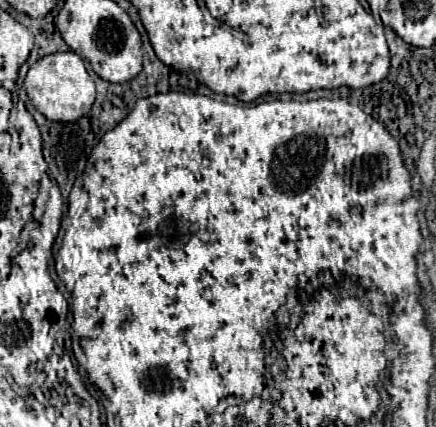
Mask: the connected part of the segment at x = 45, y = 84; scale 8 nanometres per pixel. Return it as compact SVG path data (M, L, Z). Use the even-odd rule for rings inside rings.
M75 51L51 53L39 59L29 67L29 73L23 85L35 109L51 121L63 121L63 123L77 121L83 115L87 115L91 111L91 105L95 103L95 83L87 73L83 59Z

